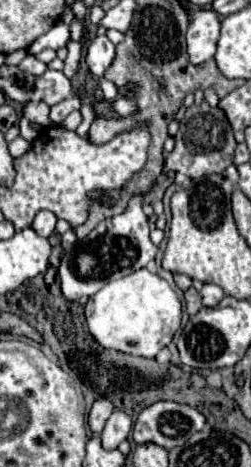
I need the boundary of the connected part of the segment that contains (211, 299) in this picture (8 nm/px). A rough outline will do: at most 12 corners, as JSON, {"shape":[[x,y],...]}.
{"shape":[[203,284],[203,306],[217,306],[223,290],[217,284]]}

